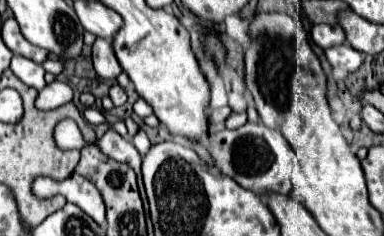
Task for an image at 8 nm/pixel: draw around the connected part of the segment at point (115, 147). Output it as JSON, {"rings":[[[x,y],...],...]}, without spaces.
{"rings":[[[108,129],[108,131],[104,133],[104,137],[96,141],[96,145],[98,145],[104,153],[108,153],[114,161],[128,163],[128,165],[136,171],[136,175],[140,177],[140,153],[136,151],[136,147],[134,147],[130,141],[122,139],[114,129]]]}

